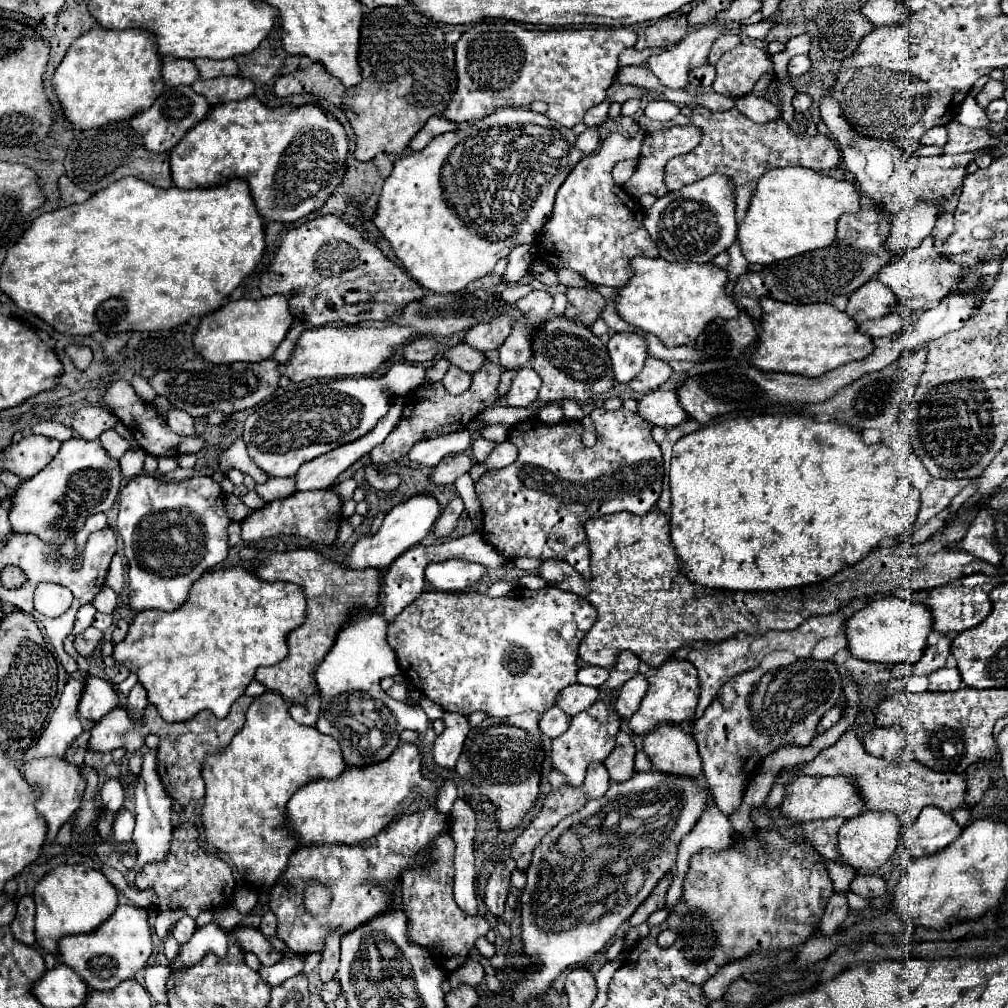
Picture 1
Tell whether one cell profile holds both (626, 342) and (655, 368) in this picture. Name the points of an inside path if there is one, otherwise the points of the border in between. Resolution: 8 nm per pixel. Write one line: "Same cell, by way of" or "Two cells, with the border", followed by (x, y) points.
Two cells, with the border (629, 384), (641, 372), (641, 369), (643, 369), (645, 361), (647, 360), (648, 356)

